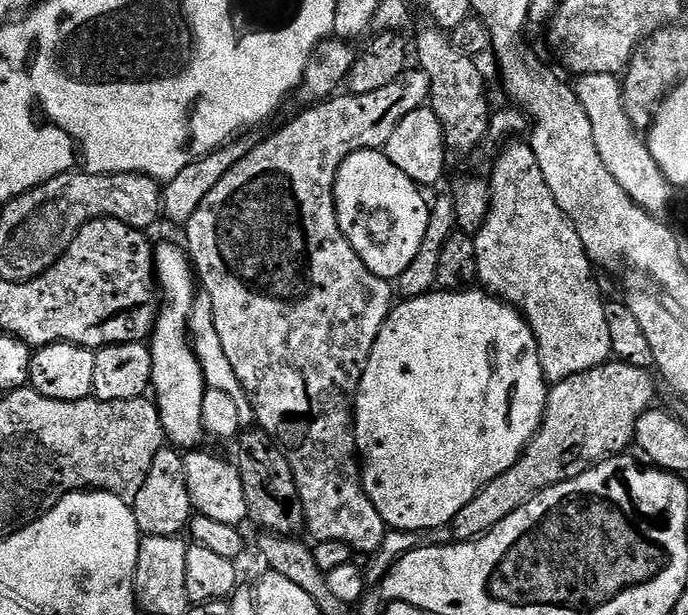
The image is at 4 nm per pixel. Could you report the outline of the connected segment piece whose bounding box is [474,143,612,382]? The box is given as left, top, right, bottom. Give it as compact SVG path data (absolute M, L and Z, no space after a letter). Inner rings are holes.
M527 143L506 145L505 148L501 150L500 157L496 160L496 165L492 168L490 183L492 186L490 214L486 218L482 230L478 230L474 237L476 253L478 254L477 281L479 281L491 295L503 300L505 304L512 305L512 307L517 309L520 315L528 321L529 326L532 327L532 333L535 334L536 341L538 342L540 361L542 362L545 380L549 382L565 380L574 374L582 374L582 370L590 370L599 364L609 363L610 357L612 356L612 347L610 346L610 333L606 326L606 310L604 309L606 300L601 293L598 276L592 273L592 271L594 271L594 265L582 246L582 238L578 238L578 230L574 230L570 218L566 214L562 214L562 206L558 206L558 202L554 202L554 194L550 194L550 186L546 186L546 178L542 178L542 166L538 166L538 158L534 154L534 150L531 146Z

